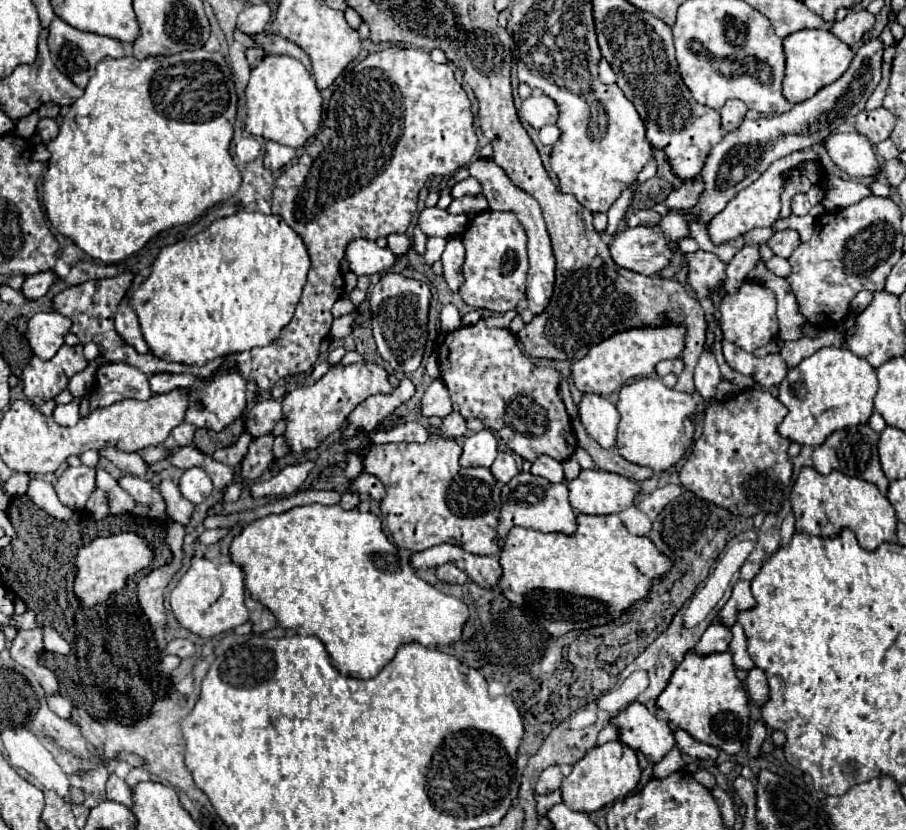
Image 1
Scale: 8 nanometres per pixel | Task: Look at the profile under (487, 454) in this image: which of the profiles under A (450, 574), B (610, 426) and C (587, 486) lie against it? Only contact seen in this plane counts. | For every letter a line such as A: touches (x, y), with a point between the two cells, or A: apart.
A: apart
B: apart
C: apart

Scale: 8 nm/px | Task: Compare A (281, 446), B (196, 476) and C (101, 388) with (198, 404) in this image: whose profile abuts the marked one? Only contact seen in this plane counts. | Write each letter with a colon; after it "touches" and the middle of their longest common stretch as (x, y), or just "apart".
A: apart
B: apart
C: touches (149, 386)

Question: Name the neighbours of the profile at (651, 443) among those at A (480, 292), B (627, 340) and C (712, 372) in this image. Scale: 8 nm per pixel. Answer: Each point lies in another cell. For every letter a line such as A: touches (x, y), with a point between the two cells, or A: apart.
A: apart
B: touches (635, 378)
C: touches (700, 395)

